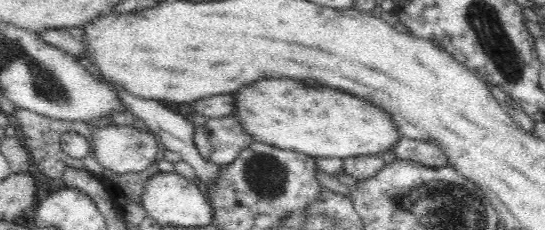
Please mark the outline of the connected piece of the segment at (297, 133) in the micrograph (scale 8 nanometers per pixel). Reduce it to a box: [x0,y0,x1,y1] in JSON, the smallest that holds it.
[236,79,403,160]

